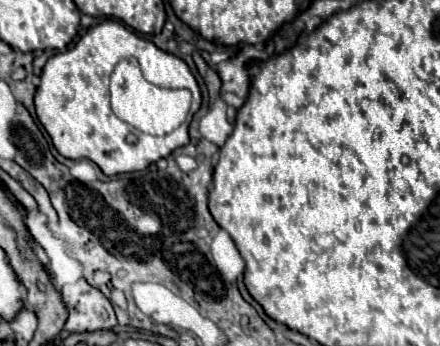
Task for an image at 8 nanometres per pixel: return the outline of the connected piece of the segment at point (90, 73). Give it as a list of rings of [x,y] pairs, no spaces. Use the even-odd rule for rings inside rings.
[[[115,19],[101,21],[99,25],[91,27],[77,41],[75,47],[49,57],[41,73],[41,83],[35,93],[37,117],[45,127],[45,131],[49,133],[55,149],[67,159],[93,161],[109,177],[147,169],[161,157],[169,157],[177,147],[185,147],[189,143],[189,121],[199,107],[201,107],[201,91],[187,63],[177,55],[155,47],[155,43],[139,37],[135,31],[127,29],[123,23]],[[127,57],[135,57],[139,61],[141,71],[149,83],[155,83],[159,87],[189,89],[193,93],[189,117],[173,133],[163,137],[141,133],[139,129],[121,121],[111,111],[109,75],[115,69],[115,65]]]

